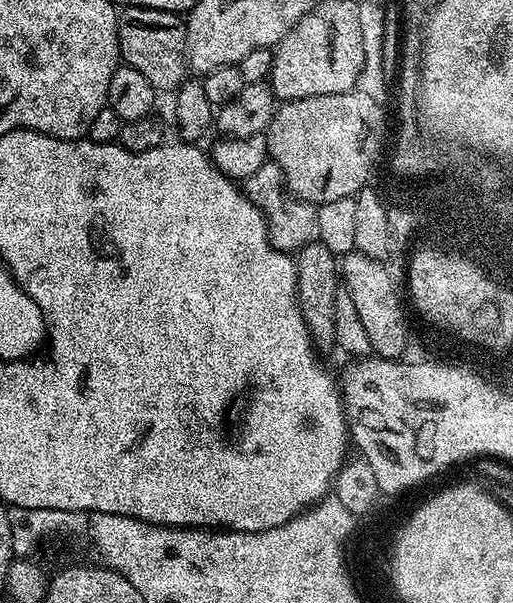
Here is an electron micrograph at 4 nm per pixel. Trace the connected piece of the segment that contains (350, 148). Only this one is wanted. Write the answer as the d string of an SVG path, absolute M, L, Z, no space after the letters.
M357 90L342 94L322 94L314 98L289 100L277 107L267 130L268 154L271 163L278 165L288 188L299 200L317 206L338 202L338 198L355 197L360 187L369 183L368 165L372 163L376 148L382 141L385 109L370 98L369 93Z

